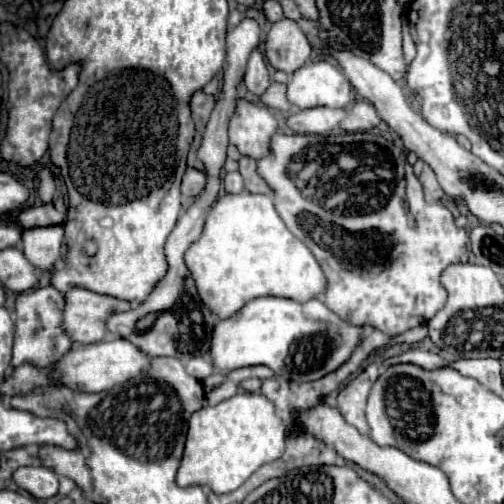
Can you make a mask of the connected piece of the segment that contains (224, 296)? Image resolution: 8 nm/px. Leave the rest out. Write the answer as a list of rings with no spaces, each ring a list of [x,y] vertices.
[[[224,194],[206,216],[204,230],[184,252],[202,302],[218,318],[230,318],[248,300],[260,296],[306,302],[326,288],[326,278],[312,252],[286,228],[266,194]]]

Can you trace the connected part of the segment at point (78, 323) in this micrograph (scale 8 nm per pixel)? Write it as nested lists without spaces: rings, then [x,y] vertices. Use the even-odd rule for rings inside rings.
[[[84,288],[66,292],[64,330],[78,344],[94,344],[108,336],[106,320],[114,312],[130,310],[132,304],[112,296],[96,294]]]

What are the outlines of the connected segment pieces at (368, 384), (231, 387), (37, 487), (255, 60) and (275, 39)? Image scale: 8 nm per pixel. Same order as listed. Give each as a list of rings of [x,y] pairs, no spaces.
[[[370,362],[346,388],[340,390],[338,394],[338,410],[340,414],[344,416],[344,420],[348,424],[352,424],[354,428],[358,428],[360,434],[368,436],[370,434],[370,428],[368,428],[368,422],[366,422],[366,416],[364,416],[364,410],[366,410],[366,398],[368,398],[368,392],[372,388],[372,384],[376,382],[378,378],[378,366],[374,362]]]
[[[248,366],[248,368],[238,368],[238,370],[232,370],[226,374],[226,378],[222,380],[220,386],[216,386],[212,392],[206,394],[206,404],[218,404],[226,398],[232,398],[238,388],[240,388],[240,382],[248,380],[248,378],[260,378],[260,380],[266,380],[266,378],[272,378],[272,370],[266,368],[266,366]]]
[[[24,466],[14,472],[14,482],[34,498],[46,500],[58,492],[58,476],[46,466]]]
[[[254,50],[250,60],[248,60],[248,68],[246,68],[246,74],[244,74],[244,84],[256,96],[262,96],[266,92],[266,88],[270,86],[268,68],[264,64],[264,56],[262,56],[260,50]]]
[[[284,18],[272,24],[266,38],[266,58],[288,76],[312,58],[312,46],[298,22]]]

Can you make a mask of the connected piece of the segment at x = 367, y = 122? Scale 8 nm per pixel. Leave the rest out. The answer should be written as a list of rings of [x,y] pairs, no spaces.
[[[360,100],[350,108],[350,114],[340,124],[340,128],[346,132],[366,132],[370,128],[376,128],[378,124],[380,124],[380,116],[378,116],[376,108],[370,102]]]

